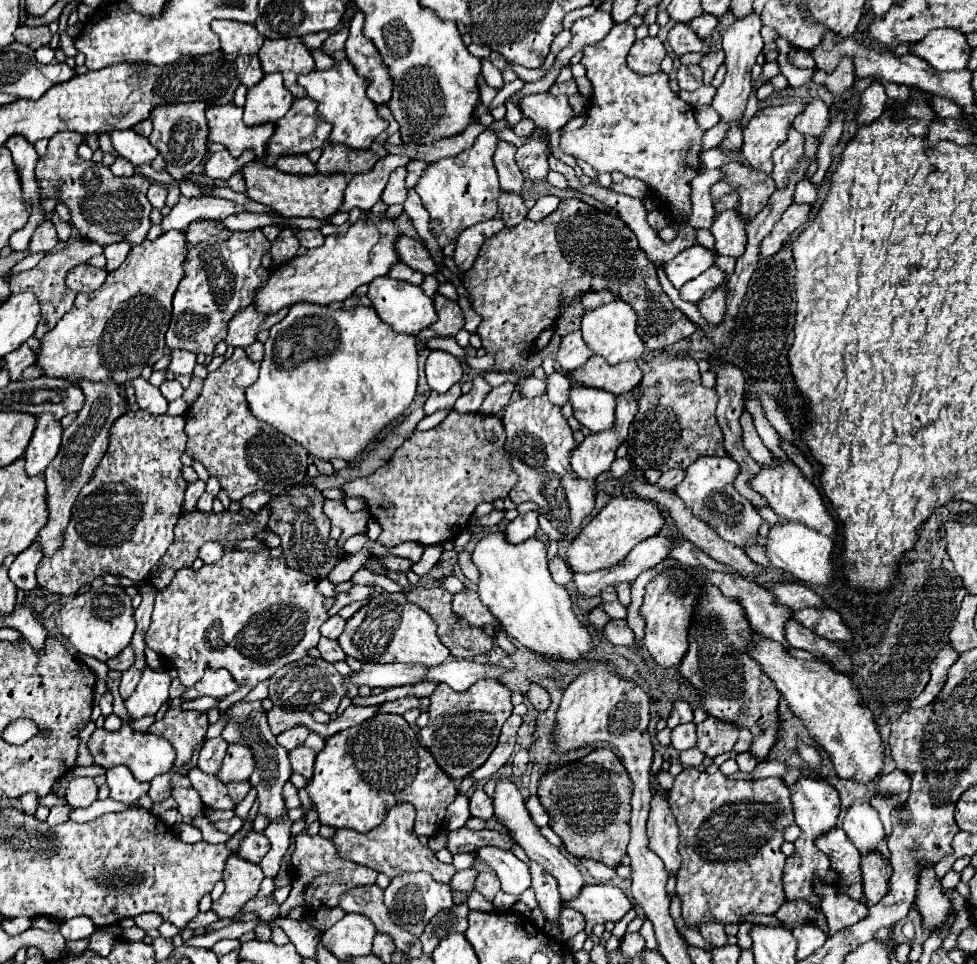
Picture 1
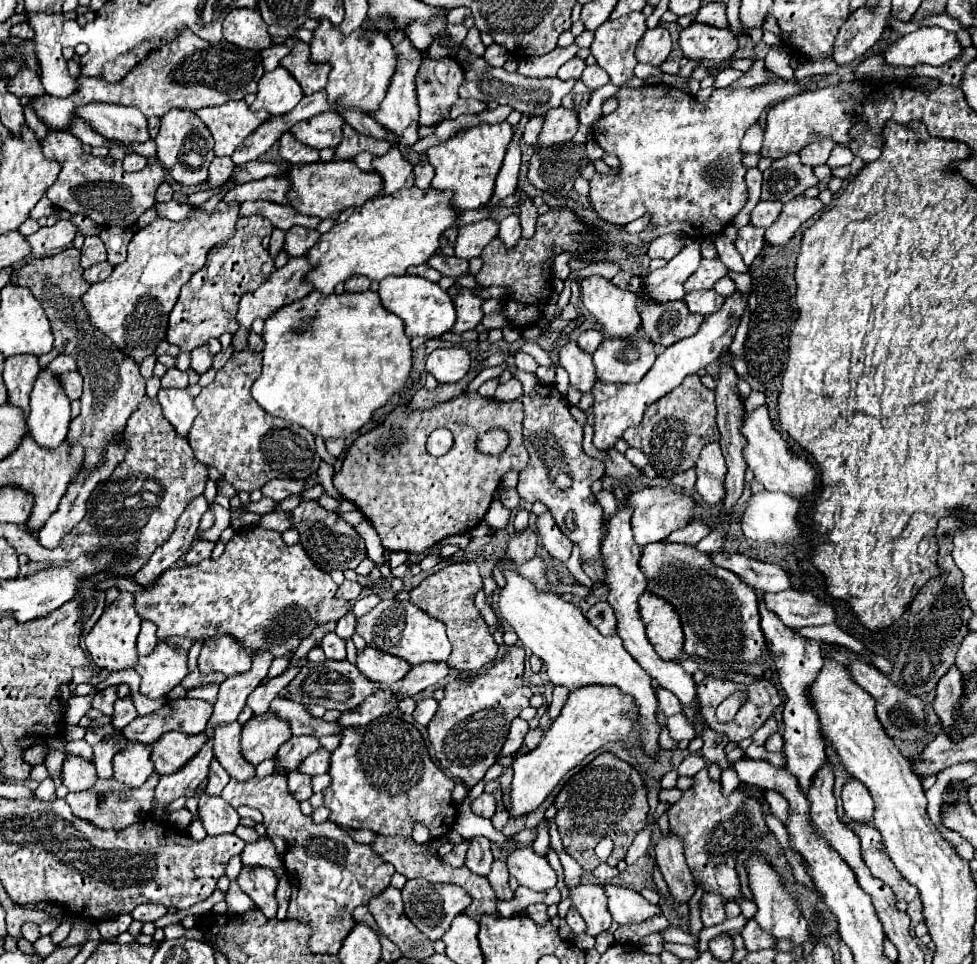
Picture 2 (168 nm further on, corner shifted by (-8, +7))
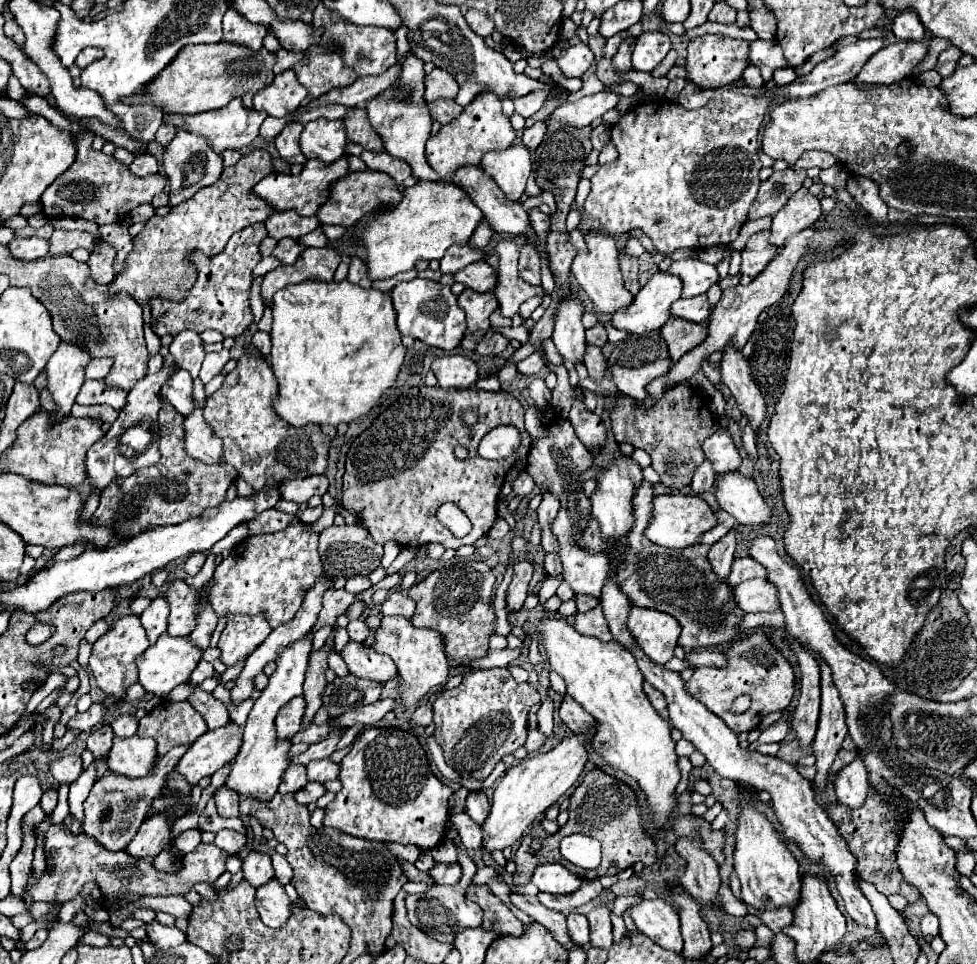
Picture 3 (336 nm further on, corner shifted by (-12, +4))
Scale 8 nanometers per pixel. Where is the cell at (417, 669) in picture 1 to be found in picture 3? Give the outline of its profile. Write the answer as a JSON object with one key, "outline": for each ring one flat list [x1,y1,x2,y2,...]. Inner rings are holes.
{"outline":[[349,642,341,650,343,660,347,662,347,668,357,678,369,678,375,682,387,682,391,678,397,678,397,666,389,656,373,652,373,648,361,644,361,642]]}

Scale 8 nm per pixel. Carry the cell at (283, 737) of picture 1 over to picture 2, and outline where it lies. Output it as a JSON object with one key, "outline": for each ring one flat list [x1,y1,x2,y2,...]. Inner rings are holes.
{"outline":[[301,735,301,737,291,737,285,745,281,745,275,757,279,759,279,765,285,773,293,773,297,771,297,765,317,749,321,749,321,743,315,737]]}

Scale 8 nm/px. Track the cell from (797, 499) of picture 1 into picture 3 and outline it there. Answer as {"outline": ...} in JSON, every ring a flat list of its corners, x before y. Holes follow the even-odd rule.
{"outline":[[727,348,719,368,721,368,721,380,735,396,739,412,747,416,753,432,757,434,767,414,767,400,751,378,749,362,743,358,739,350]]}

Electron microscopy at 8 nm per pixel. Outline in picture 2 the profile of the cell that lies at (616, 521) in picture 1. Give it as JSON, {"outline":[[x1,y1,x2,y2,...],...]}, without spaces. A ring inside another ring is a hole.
{"outline":[[645,487,643,491,635,491,629,497,629,505,633,507,633,535,635,543,645,547,647,543,663,541,669,533,685,527,693,517,695,499,687,491,675,491,671,487]]}

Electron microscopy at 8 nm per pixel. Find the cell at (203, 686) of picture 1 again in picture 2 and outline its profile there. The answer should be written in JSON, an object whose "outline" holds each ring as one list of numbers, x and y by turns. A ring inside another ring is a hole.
{"outline":[[211,637,199,655,199,669,203,675,209,671,221,671,225,675,245,673,251,667,251,657,233,641,233,637]]}

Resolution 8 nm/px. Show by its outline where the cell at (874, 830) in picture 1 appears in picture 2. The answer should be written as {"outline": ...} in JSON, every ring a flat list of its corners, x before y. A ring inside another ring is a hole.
{"outline":[[849,777,849,781,843,785,841,799,843,799,843,809,849,819,871,821,873,799,871,799,869,791,865,789,865,785,861,785,861,781,853,781]]}

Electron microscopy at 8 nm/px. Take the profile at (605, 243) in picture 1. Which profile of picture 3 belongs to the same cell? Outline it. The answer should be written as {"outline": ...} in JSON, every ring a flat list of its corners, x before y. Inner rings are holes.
{"outline":[[677,316,669,318,667,324,659,328,659,334,667,342,669,356,673,362,679,360,693,346,701,344,701,340,705,338,705,332,707,332,707,328,703,324,689,322,689,320,677,318]]}

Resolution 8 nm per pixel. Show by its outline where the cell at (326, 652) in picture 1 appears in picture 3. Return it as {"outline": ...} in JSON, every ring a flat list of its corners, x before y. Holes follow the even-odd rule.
{"outline":[[337,650,329,652,327,662,329,662,329,668,331,668,337,676,345,676,345,674,349,672,349,670,347,670,347,664,345,664,343,658,341,658,341,652,337,652]]}

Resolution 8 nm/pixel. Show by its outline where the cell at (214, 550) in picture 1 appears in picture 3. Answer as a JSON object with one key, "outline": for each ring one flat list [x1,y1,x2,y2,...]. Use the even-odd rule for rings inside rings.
{"outline":[[193,552,193,554,187,558,187,562,185,562,185,572,187,572,189,576,195,576,195,574,201,570,203,564,205,564,205,552]]}

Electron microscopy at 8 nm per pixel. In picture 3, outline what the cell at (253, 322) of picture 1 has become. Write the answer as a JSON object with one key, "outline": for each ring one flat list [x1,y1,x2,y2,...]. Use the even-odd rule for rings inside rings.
{"outline":[[307,248,291,266,277,266,269,274,265,274,261,282,261,300,273,300,277,290,283,290,289,284,301,284,307,280,325,280,331,282,335,268,339,266,341,258,335,250,325,248]]}

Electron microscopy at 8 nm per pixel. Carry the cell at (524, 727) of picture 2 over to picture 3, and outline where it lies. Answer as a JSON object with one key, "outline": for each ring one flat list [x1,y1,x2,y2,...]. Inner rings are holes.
{"outline":[[529,730,527,732,527,740,525,740,525,750,531,754,531,752,539,750,543,746,543,742,545,742,545,738,541,736,539,730]]}

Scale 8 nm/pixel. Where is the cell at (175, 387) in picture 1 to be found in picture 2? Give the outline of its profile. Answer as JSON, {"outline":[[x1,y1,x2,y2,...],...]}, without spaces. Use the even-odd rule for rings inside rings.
{"outline":[[167,369,167,373,161,377,161,387,185,389,187,387,187,373,183,373,179,369]]}

